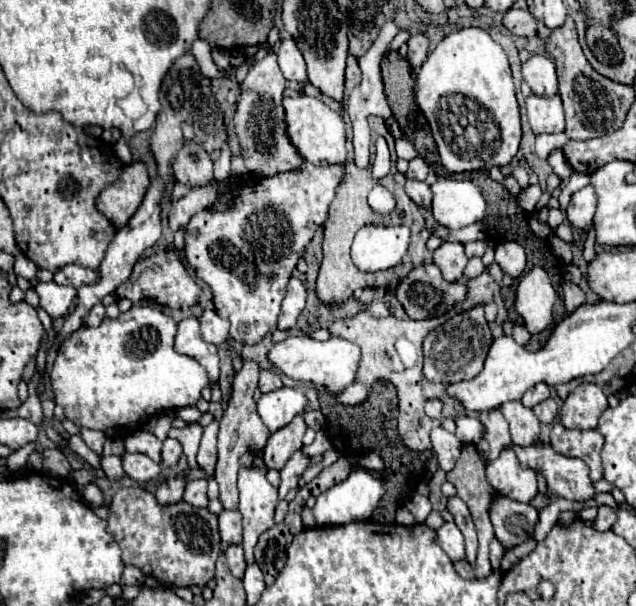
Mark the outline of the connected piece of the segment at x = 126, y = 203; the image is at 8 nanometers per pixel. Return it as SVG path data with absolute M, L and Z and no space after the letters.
M132 162L124 168L120 178L104 188L96 198L96 208L114 228L126 226L134 216L148 190L148 172L142 162Z

